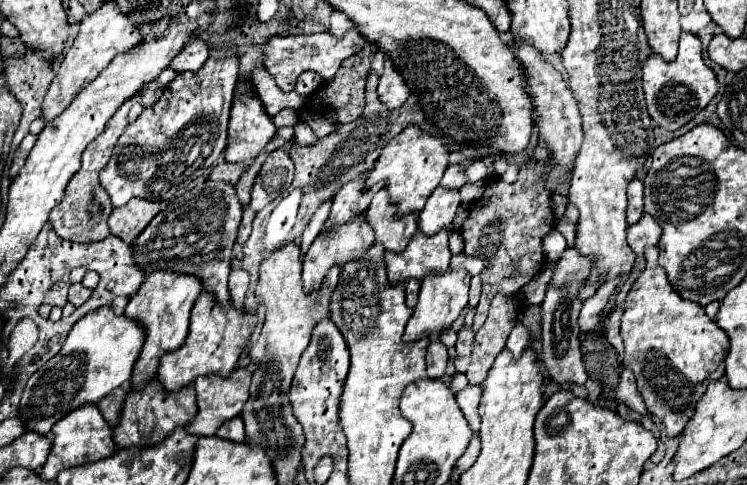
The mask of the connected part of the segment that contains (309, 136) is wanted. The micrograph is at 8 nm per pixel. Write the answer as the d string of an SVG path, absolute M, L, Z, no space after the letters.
M298 122L294 126L294 138L296 138L296 142L300 142L304 146L312 146L314 142L318 142L318 136L312 132L312 128L308 128L306 122Z

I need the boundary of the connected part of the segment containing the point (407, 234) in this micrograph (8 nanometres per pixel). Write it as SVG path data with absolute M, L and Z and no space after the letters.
M384 188L374 194L366 216L376 232L376 242L392 252L402 252L418 230L416 214L408 214L408 218L396 218L396 206L388 202L388 192Z

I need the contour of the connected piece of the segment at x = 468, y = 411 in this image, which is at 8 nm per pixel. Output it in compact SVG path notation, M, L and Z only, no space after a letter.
M466 386L464 390L460 390L456 394L456 400L458 400L458 406L464 414L464 418L468 420L470 428L474 434L480 432L480 416L478 416L478 402L480 402L480 396L482 396L482 390L480 386Z

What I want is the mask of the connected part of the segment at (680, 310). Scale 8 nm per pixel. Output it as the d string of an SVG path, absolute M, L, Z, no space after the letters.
M648 246L648 250L644 252L646 252L646 270L632 284L624 302L624 314L620 322L620 336L626 346L624 366L634 372L638 390L646 402L648 412L656 414L662 420L666 434L674 438L682 434L688 420L694 416L696 402L706 392L708 382L724 376L724 358L728 354L730 342L728 342L726 332L706 316L704 308L680 298L672 290L664 270L658 264L658 246Z

